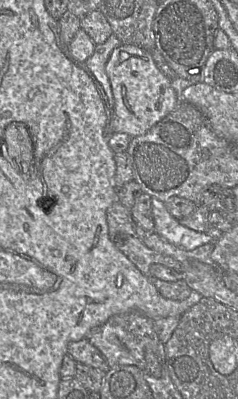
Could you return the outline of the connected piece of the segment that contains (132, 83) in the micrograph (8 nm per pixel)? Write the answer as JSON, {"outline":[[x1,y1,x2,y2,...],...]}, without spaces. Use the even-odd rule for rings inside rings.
{"outline":[[121,44,114,48,105,69,113,94,112,132,125,133,132,138,143,135,181,102,169,77,158,68,151,53,139,46]]}

